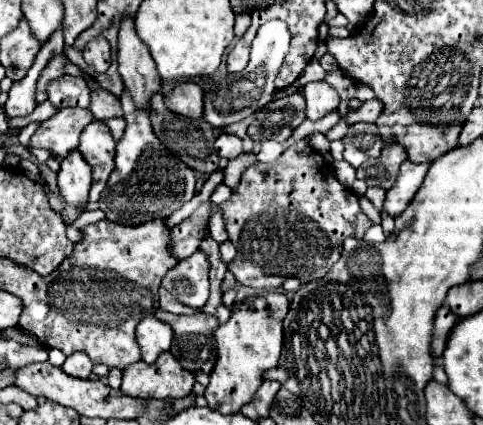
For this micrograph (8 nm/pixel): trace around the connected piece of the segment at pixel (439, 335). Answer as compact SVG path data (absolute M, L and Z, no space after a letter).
M443 305L437 315L435 315L435 329L433 329L433 355L435 357L441 357L443 349L445 349L445 341L447 341L447 335L449 331L453 329L453 325L459 321L459 317L453 317L453 313L449 311L447 305Z

